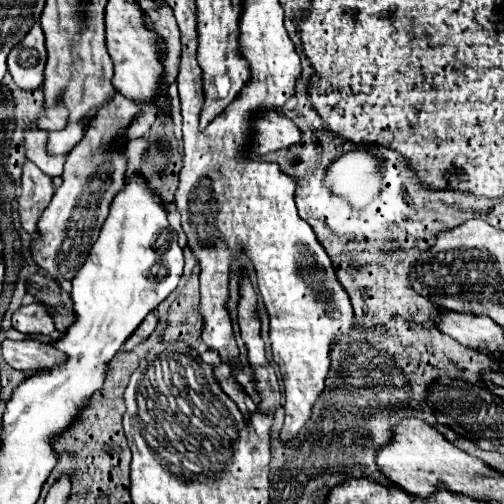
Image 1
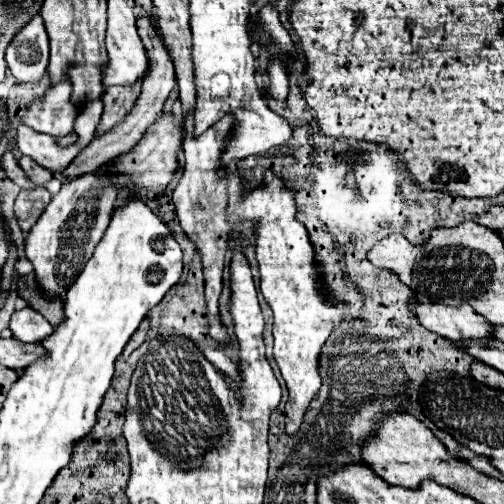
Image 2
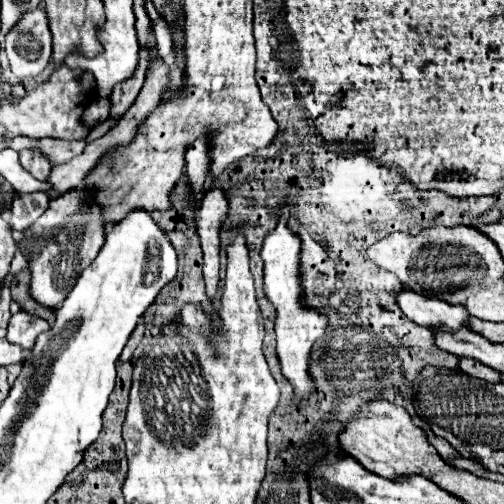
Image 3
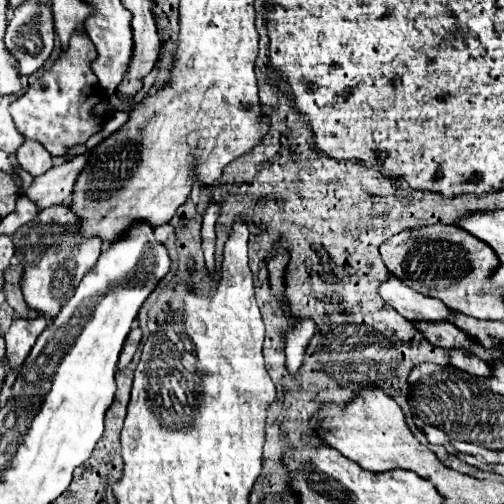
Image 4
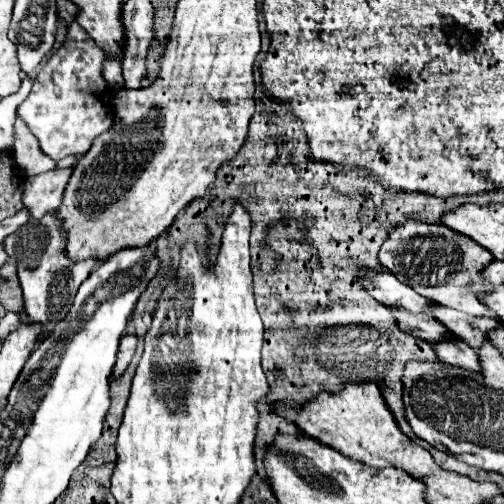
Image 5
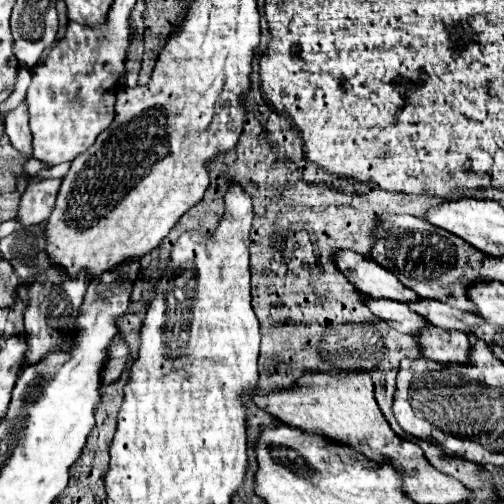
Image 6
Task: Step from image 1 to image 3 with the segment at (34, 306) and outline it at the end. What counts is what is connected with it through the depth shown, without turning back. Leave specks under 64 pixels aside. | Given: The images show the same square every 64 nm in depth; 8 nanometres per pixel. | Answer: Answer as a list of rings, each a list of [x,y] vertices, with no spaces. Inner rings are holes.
[[[24,310],[12,314],[10,324],[8,324],[8,334],[6,338],[14,344],[20,344],[24,350],[32,350],[36,344],[36,338],[46,332],[50,324],[42,318],[36,318]]]

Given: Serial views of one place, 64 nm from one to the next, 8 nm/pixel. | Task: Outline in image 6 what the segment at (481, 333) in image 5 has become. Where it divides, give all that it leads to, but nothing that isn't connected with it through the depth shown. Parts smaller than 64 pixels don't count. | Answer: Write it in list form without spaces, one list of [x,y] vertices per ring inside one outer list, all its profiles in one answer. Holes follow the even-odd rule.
[[[420,300],[418,304],[410,306],[414,312],[420,312],[422,316],[428,316],[428,320],[432,320],[434,326],[442,326],[448,330],[460,330],[468,336],[472,336],[470,326],[476,324],[484,324],[484,318],[480,320],[480,316],[476,314],[468,314],[468,312],[460,312],[456,308],[448,308],[444,304],[436,304],[434,300]]]

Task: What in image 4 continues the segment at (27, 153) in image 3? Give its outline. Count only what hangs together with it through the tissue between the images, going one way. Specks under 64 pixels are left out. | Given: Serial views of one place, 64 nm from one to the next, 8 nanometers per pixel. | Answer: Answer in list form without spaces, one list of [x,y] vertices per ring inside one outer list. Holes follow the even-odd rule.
[[[26,140],[26,142],[18,148],[16,156],[18,156],[20,166],[22,166],[26,172],[30,172],[32,176],[42,176],[44,172],[48,172],[48,170],[54,166],[54,160],[52,160],[52,156],[46,152],[46,148],[44,148],[42,144],[38,144],[38,142],[32,142],[32,140]]]

